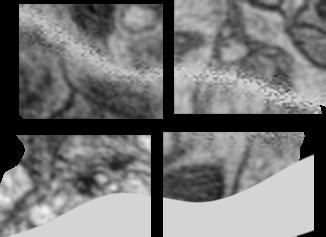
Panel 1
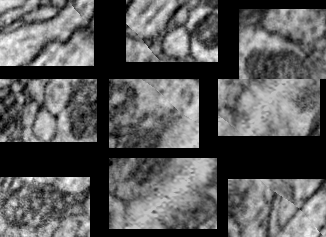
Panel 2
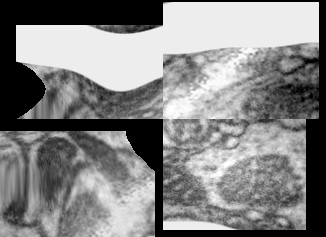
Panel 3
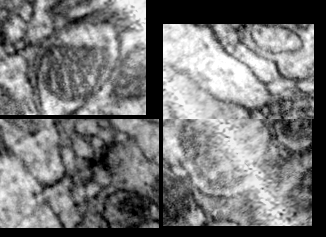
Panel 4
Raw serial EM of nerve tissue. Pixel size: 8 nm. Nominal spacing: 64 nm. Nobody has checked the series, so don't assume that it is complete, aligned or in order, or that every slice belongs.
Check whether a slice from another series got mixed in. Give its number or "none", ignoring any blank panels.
none

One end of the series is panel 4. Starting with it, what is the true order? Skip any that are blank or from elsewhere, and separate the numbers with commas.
4, 3, 2, 1

